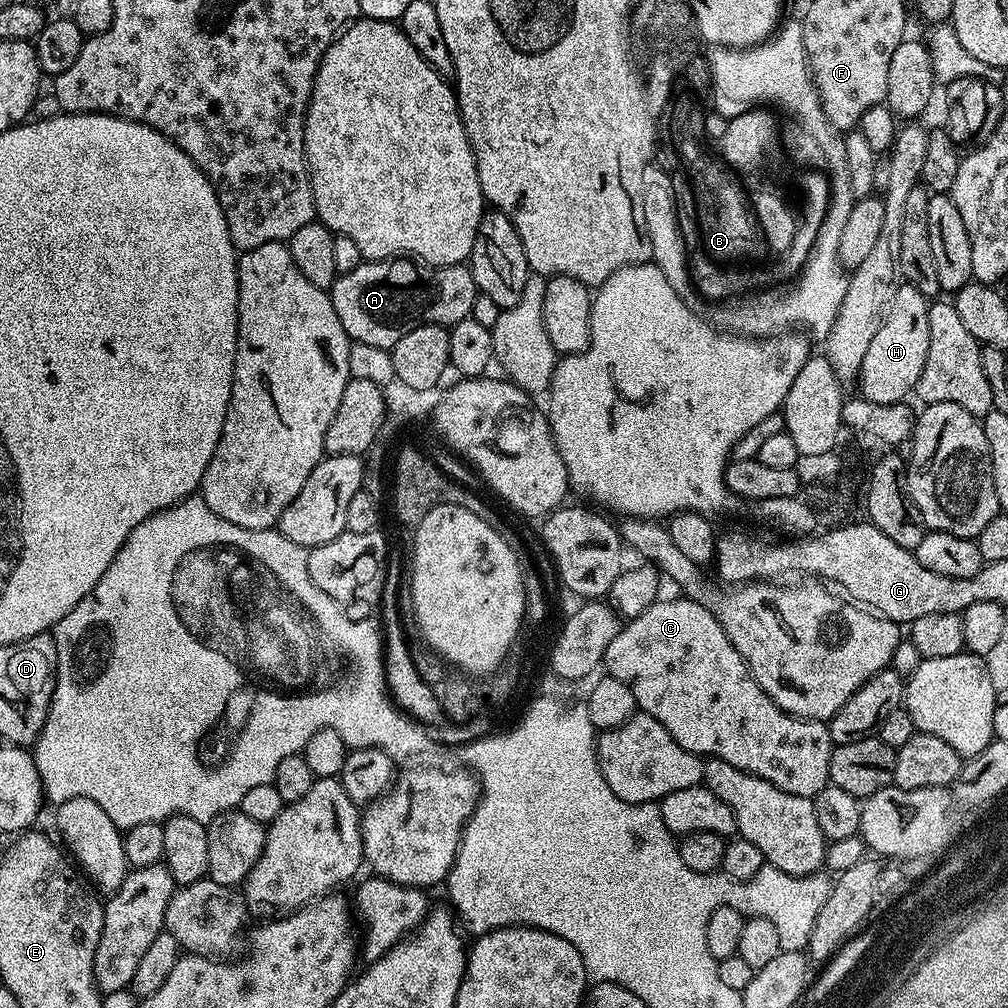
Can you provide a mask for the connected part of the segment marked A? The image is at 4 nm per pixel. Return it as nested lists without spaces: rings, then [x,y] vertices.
[[[396,258],[386,260],[369,260],[362,262],[354,270],[341,272],[331,286],[332,305],[338,314],[338,322],[342,322],[342,330],[346,330],[349,341],[366,342],[366,346],[382,346],[392,349],[410,330],[423,324],[442,324],[451,326],[459,320],[471,317],[472,307],[478,295],[476,283],[472,277],[471,267],[464,264],[451,264],[445,268],[425,266],[423,263],[413,263],[413,268],[405,270],[401,276],[396,276],[401,261]]]

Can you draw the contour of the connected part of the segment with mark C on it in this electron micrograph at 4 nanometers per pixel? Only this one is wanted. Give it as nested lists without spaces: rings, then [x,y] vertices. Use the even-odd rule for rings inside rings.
[[[657,598],[642,614],[631,617],[621,627],[614,642],[606,646],[603,671],[630,686],[637,709],[662,722],[678,746],[701,758],[730,762],[730,766],[738,766],[738,770],[746,770],[790,794],[809,798],[818,795],[830,783],[828,771],[834,745],[827,723],[802,720],[783,712],[758,686],[742,654],[734,650],[726,630],[722,630],[718,618],[706,606],[687,598],[664,599]]]

